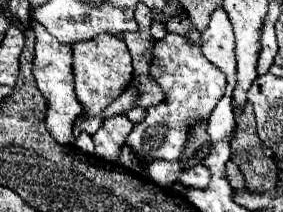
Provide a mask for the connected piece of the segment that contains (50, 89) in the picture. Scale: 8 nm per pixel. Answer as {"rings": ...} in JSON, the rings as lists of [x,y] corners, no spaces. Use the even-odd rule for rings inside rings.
{"rings":[[[30,21],[30,27],[36,33],[36,59],[34,59],[34,77],[36,77],[36,85],[42,91],[48,111],[46,111],[46,127],[50,131],[50,135],[60,141],[60,145],[72,145],[76,141],[74,133],[72,133],[72,125],[74,119],[82,113],[82,103],[76,97],[74,91],[74,81],[72,81],[72,45],[64,45],[60,41],[56,41],[56,37],[52,37],[48,33],[48,29],[44,29],[44,25],[40,25],[38,21]]]}

